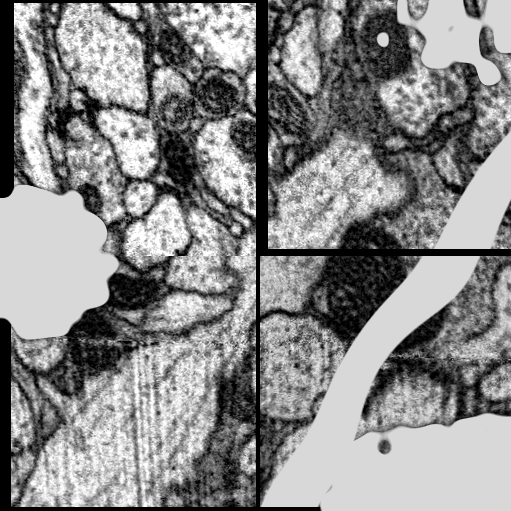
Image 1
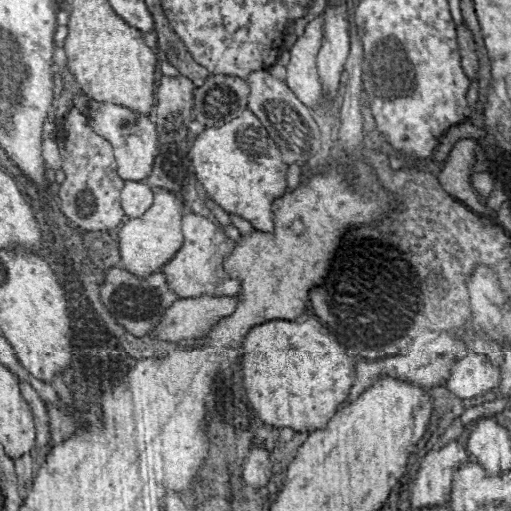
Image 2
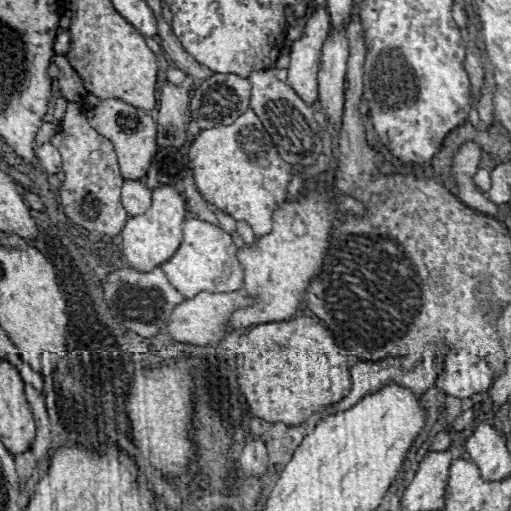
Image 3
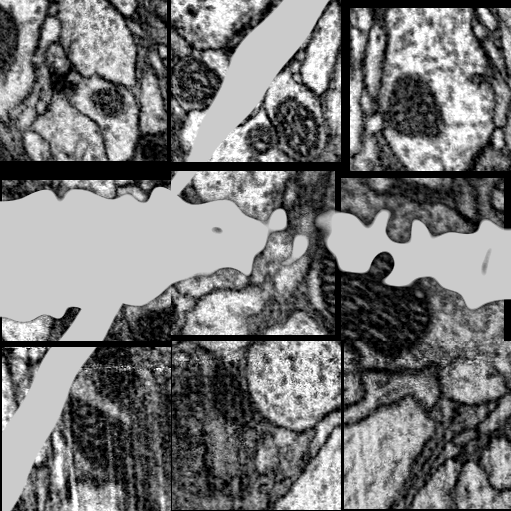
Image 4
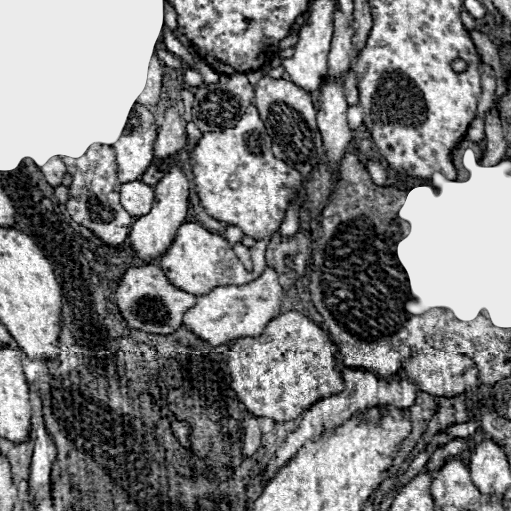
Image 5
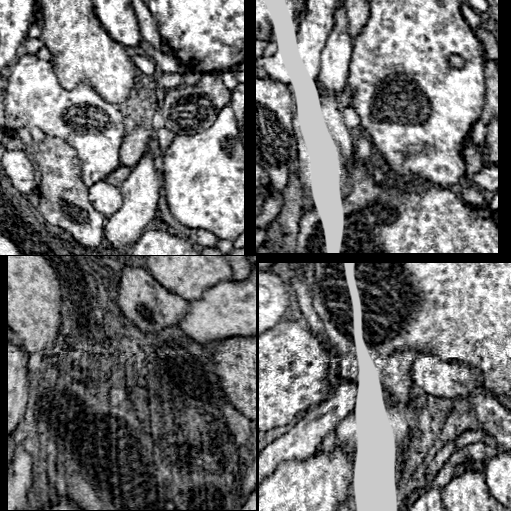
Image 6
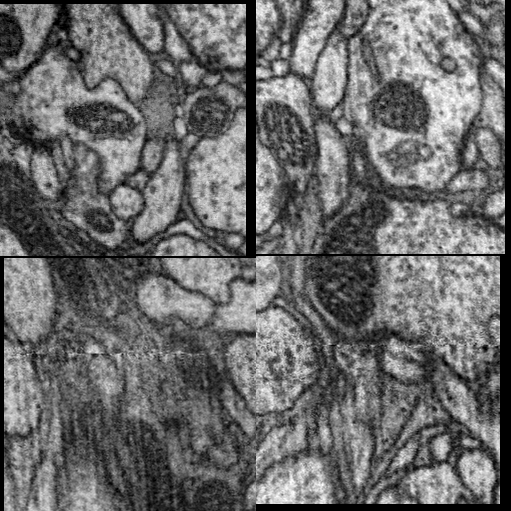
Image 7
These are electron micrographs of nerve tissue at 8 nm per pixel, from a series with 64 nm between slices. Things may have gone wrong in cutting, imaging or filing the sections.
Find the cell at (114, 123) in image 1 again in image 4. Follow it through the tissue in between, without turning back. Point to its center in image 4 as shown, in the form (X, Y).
(95, 98)

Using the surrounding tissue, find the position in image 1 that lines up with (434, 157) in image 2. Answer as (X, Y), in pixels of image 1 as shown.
(430, 142)

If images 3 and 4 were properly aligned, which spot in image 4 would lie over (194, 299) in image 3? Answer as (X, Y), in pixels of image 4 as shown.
(201, 302)

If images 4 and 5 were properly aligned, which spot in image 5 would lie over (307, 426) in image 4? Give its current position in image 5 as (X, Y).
(293, 418)

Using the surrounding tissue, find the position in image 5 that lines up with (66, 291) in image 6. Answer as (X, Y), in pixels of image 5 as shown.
(63, 292)

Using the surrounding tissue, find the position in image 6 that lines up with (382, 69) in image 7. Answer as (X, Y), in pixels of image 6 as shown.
(386, 66)

